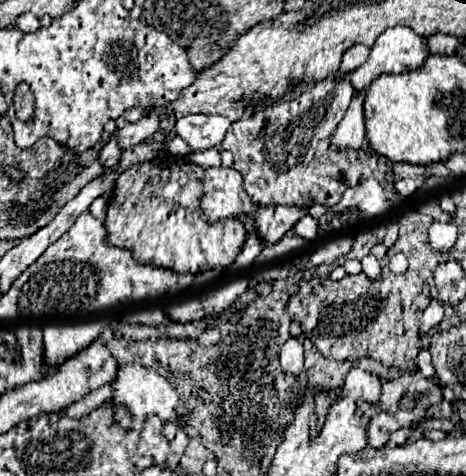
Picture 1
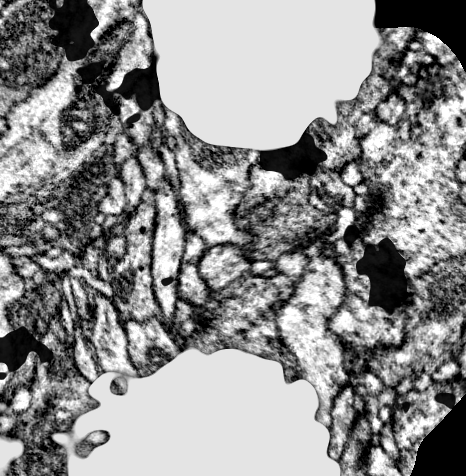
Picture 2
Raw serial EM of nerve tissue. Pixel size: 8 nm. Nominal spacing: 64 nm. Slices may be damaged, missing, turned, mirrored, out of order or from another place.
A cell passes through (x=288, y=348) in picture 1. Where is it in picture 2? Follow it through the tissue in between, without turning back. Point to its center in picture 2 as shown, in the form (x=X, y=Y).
(x=26, y=267)

